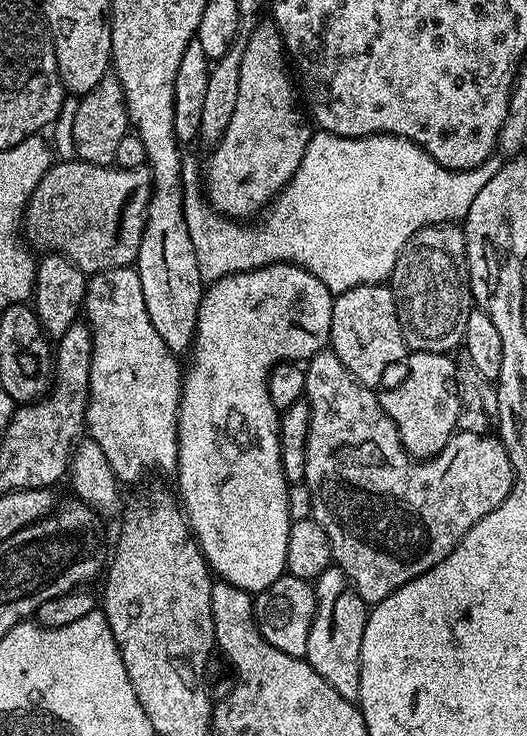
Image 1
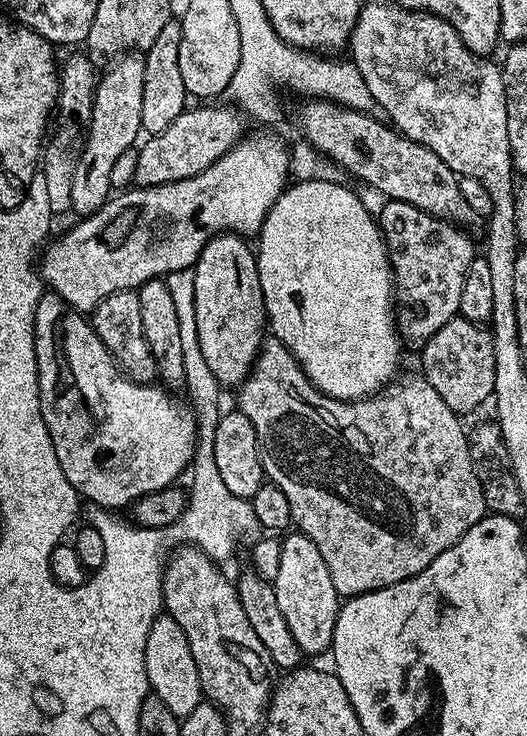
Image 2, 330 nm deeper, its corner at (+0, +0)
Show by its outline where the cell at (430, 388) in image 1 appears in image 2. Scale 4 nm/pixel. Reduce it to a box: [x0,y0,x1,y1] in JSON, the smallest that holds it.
[419,314,494,414]

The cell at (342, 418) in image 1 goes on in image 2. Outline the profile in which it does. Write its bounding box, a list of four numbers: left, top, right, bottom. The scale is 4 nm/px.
[238,334,486,598]

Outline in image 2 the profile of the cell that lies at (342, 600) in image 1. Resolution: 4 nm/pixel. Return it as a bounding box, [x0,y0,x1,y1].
[274,530,342,656]

